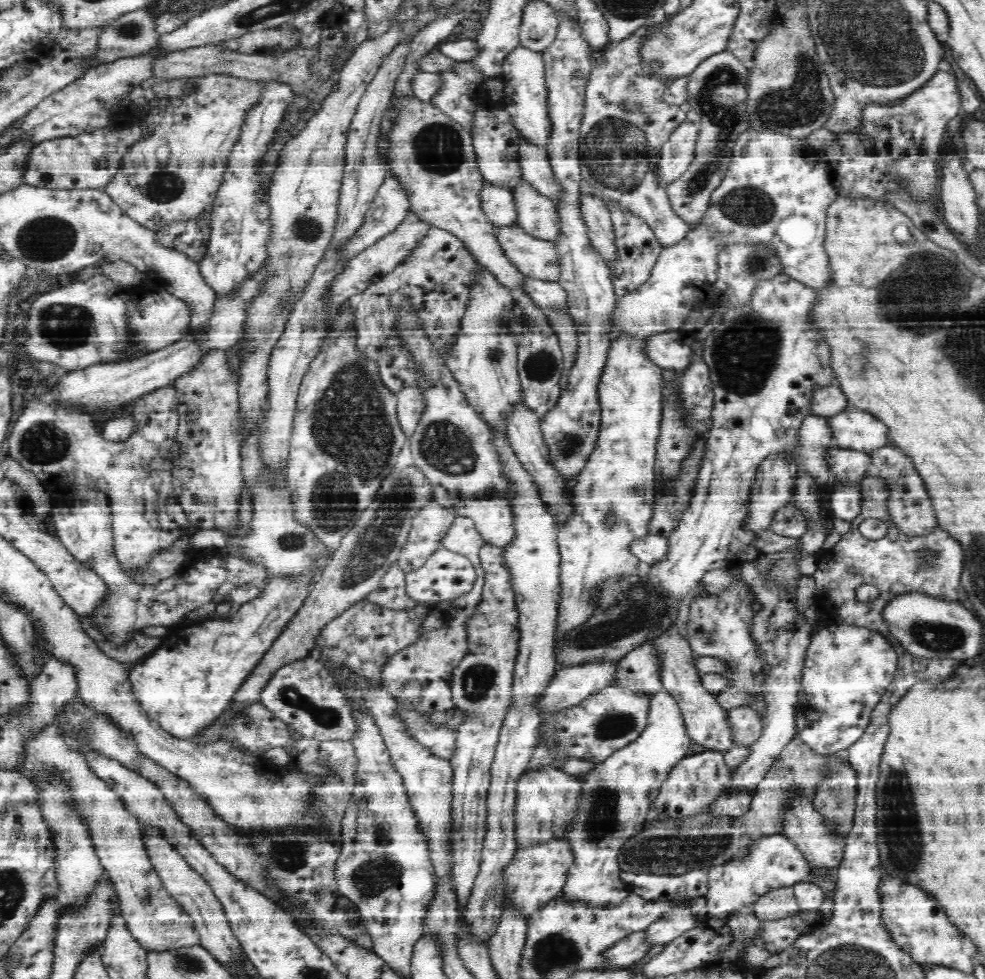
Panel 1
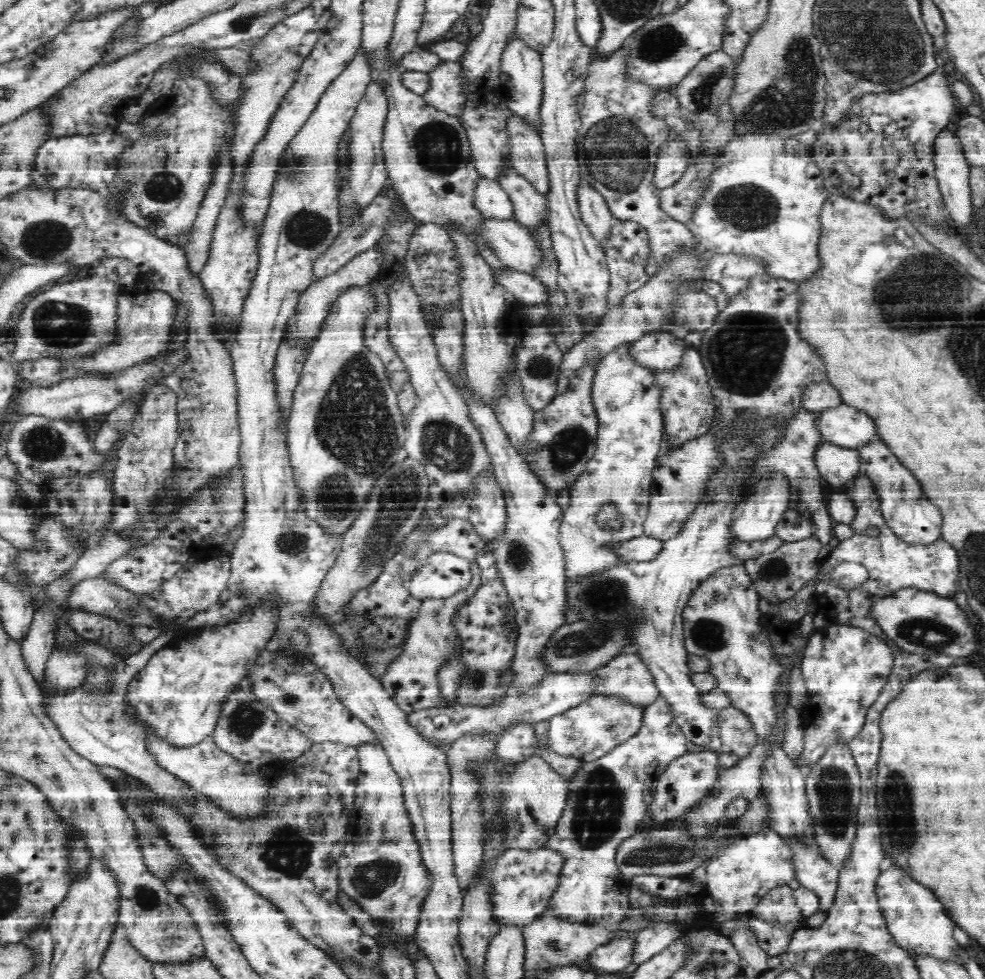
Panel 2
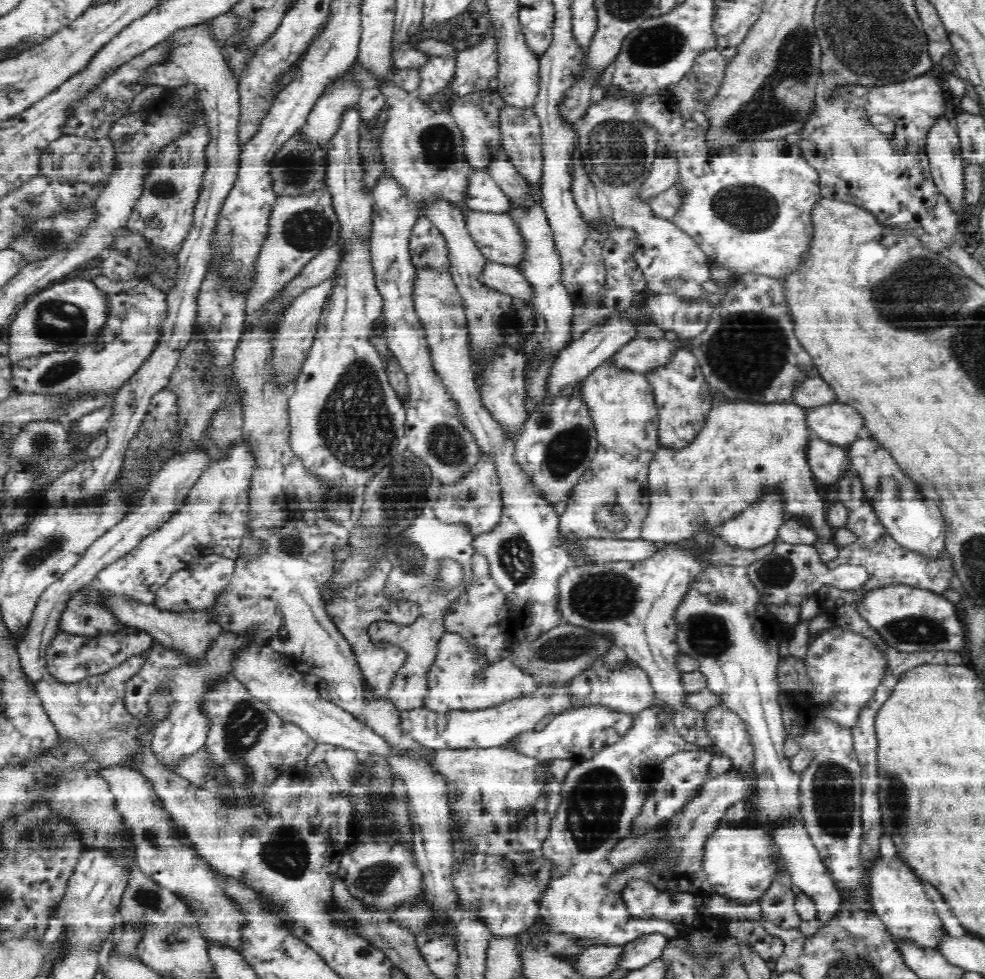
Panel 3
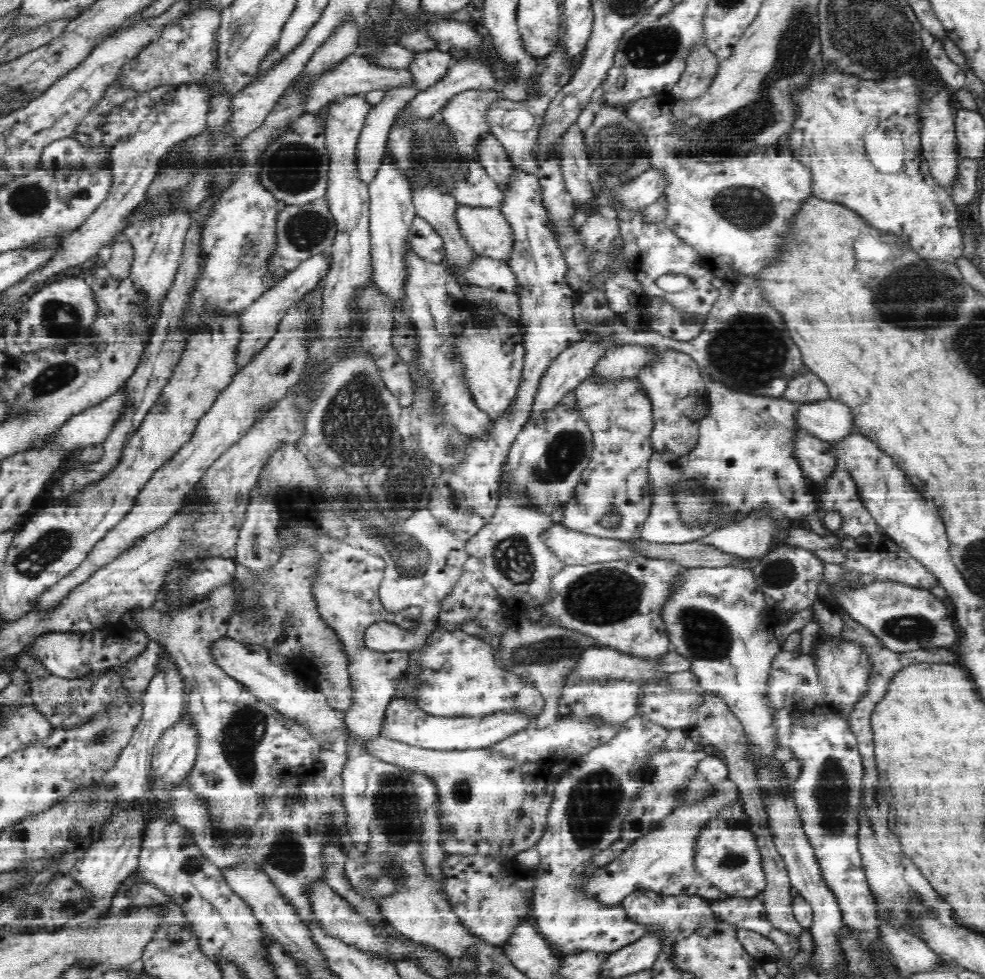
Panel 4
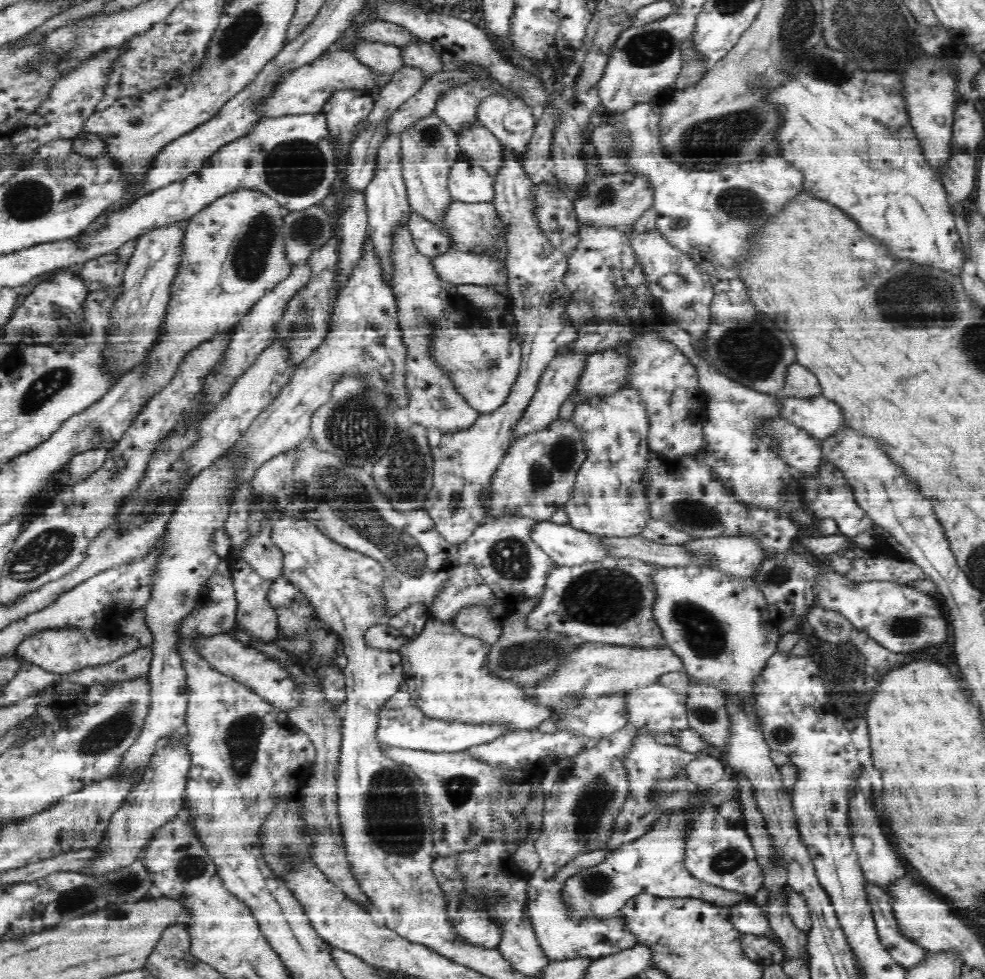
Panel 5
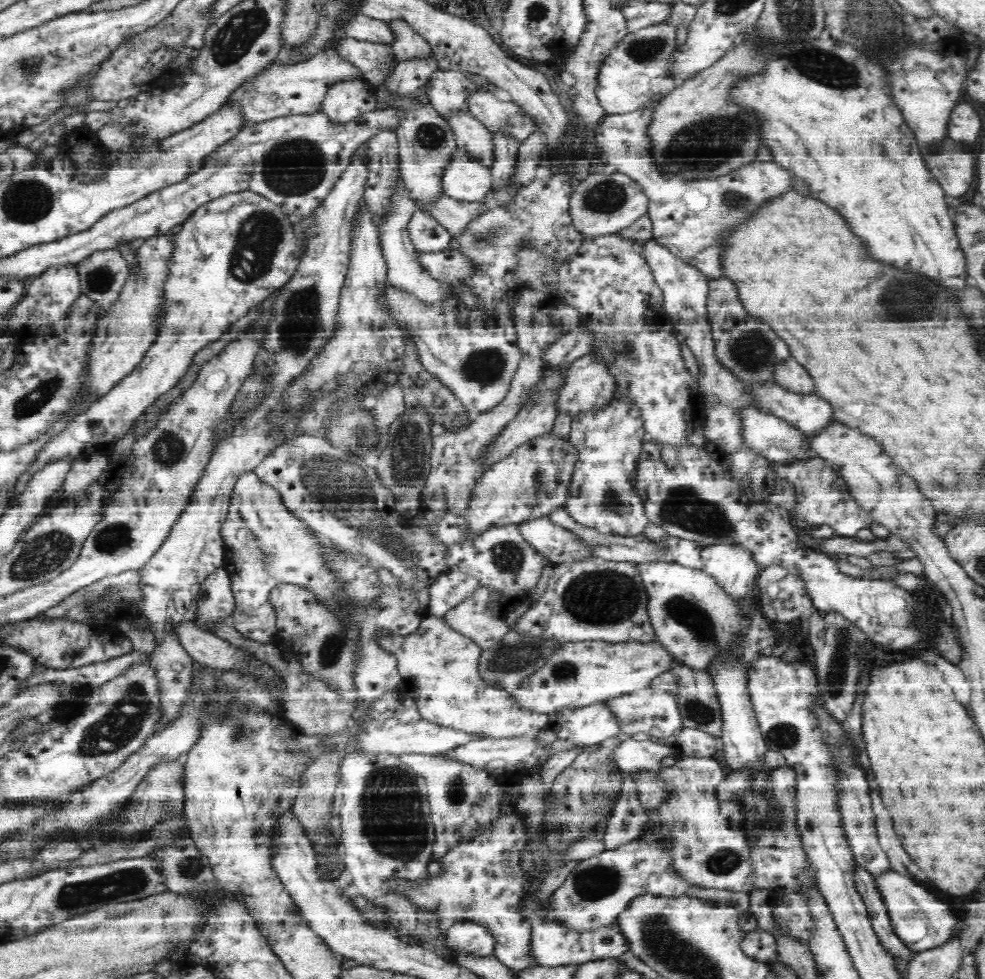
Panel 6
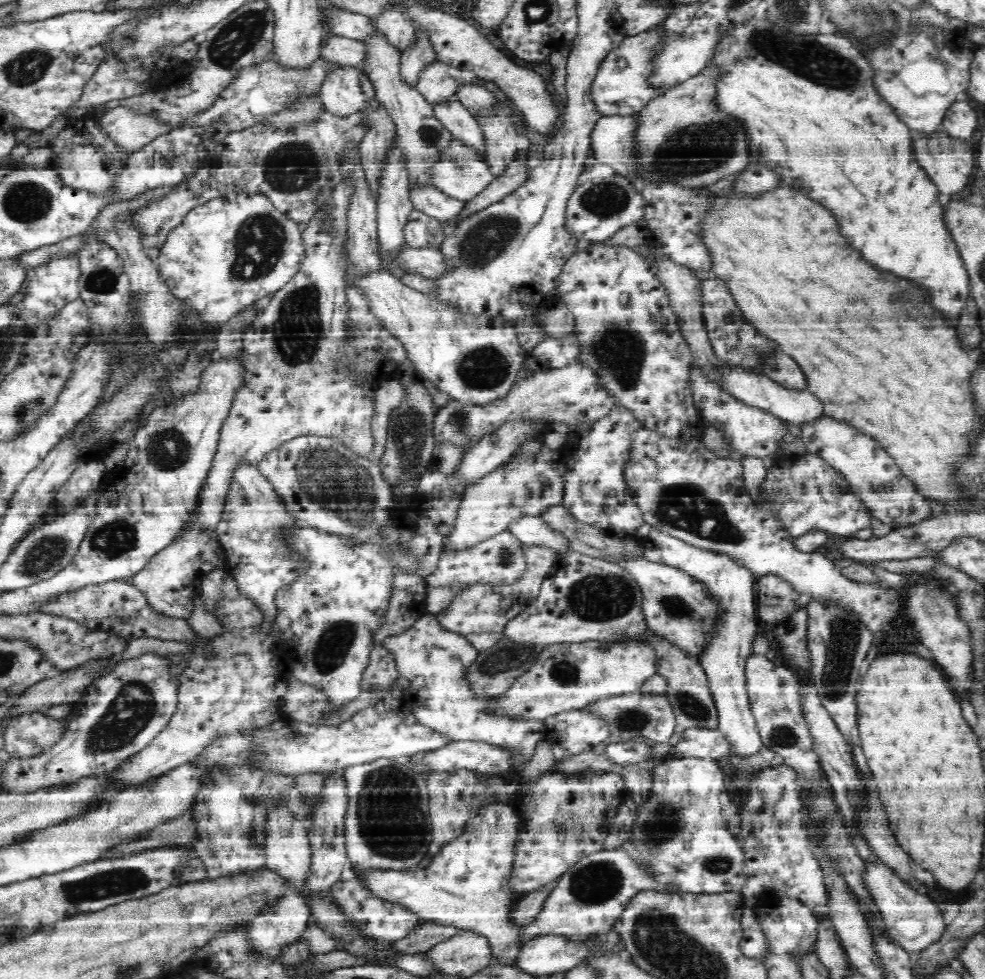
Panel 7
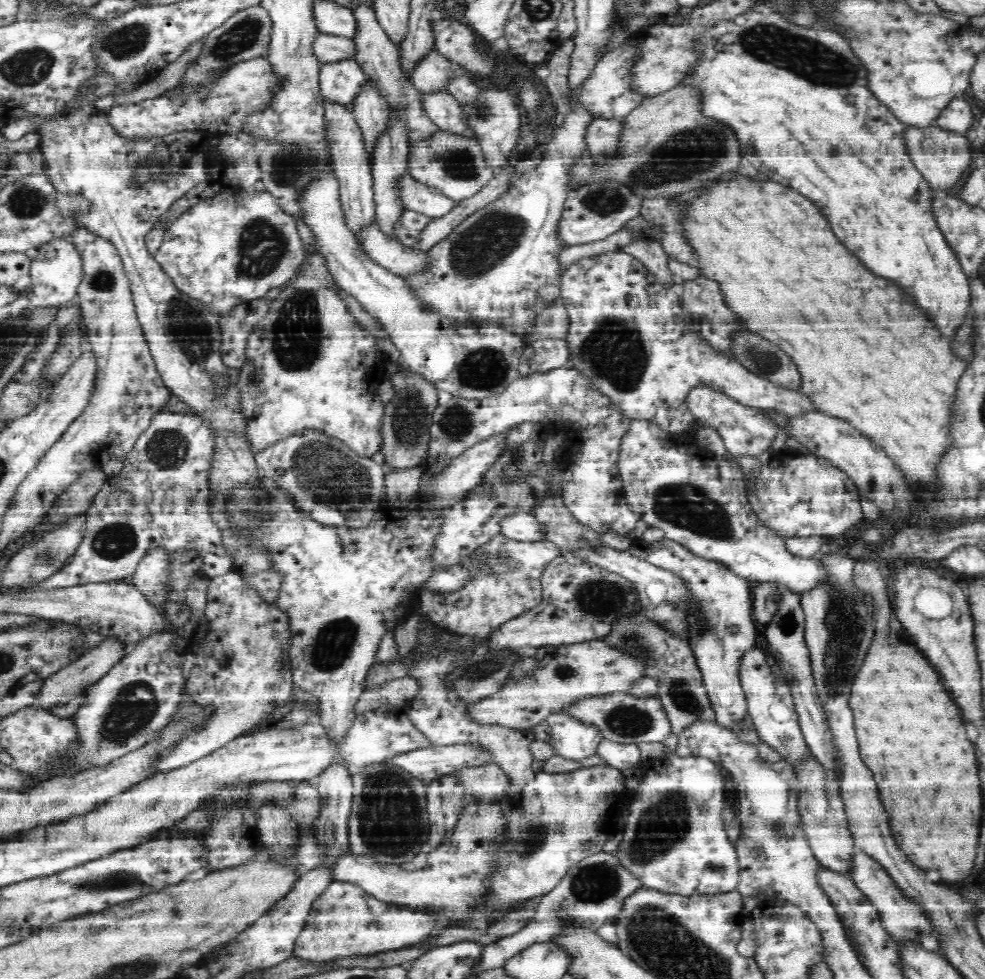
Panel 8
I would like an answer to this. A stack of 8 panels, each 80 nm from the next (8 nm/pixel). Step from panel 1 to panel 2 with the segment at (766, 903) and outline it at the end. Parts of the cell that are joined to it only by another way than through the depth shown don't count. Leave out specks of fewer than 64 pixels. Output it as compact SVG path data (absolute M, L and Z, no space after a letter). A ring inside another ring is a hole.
M786 885L771 889L756 905L753 915L757 919L786 924L790 920L800 920L803 913L797 905L794 890Z

